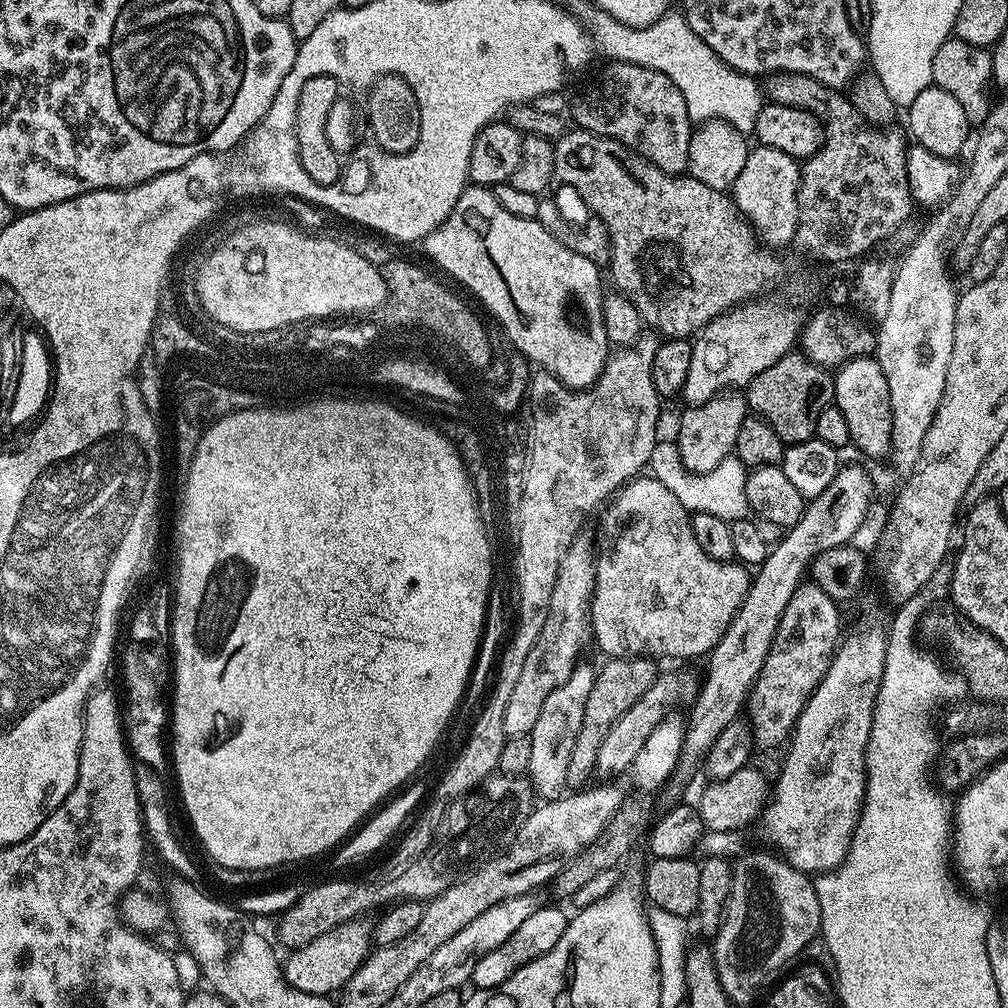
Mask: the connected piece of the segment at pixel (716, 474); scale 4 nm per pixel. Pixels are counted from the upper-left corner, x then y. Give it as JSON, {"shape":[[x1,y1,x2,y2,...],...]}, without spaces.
{"shape":[[673,442,657,443,648,460,648,470,653,479,662,483,664,489,671,492,689,512,717,515,723,521,749,520,753,517,750,500,746,495,748,469,734,454,727,456,713,471,687,471,681,460,680,451]]}

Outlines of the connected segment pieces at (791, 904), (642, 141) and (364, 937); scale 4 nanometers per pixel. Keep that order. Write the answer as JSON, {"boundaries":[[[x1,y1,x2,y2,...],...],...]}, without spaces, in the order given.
{"boundaries":[[[756,852,735,861,732,869,732,885,728,895,728,907,724,909,724,919,714,937,714,959,716,973,722,990,733,1005,748,1004,756,996,756,991,779,970,788,964,796,954,803,953,804,947,817,939,820,931,820,907,816,885,809,873,799,872,787,860,768,852]],[[621,60,605,65,605,68,572,100,575,127,585,132,593,132,595,136,609,136,611,140,617,140,620,144,626,145,631,152,670,176,687,173,694,121,688,116,686,98,682,98,678,86,674,86,674,82,666,78,666,74,650,70,646,66,627,64]],[[363,919,348,920,344,924,340,924,334,930,330,930,326,934,322,934,318,938,314,938,314,942,310,942,305,948,293,951,289,960,285,959,282,964,282,971,290,986,294,986,298,990,302,990,306,994,314,994,315,996,328,996,332,992,339,993,344,985,348,983,360,968,360,963,366,959,370,949,374,944,374,928,370,923,363,924]]]}

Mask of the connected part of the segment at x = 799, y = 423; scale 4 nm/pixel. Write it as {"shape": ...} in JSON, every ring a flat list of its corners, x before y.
{"shape":[[796,350,788,353,774,366,766,366,746,385,746,403,755,415,765,420,778,434,784,445,797,444,813,439,816,435,818,414,826,410,834,400,834,376,827,368,811,364]]}

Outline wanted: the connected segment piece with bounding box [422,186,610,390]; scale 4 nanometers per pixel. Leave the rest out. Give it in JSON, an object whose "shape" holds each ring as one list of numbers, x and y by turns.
{"shape":[[468,186,454,210,424,237,422,247,444,272,473,292,479,303,490,310,490,317,501,325,511,347,537,369,551,372,567,386,583,390,592,387,610,355,606,326,602,318,605,293,600,292,601,269,590,258,573,252,559,236,553,236,539,220,518,218,498,202,488,186]]}

